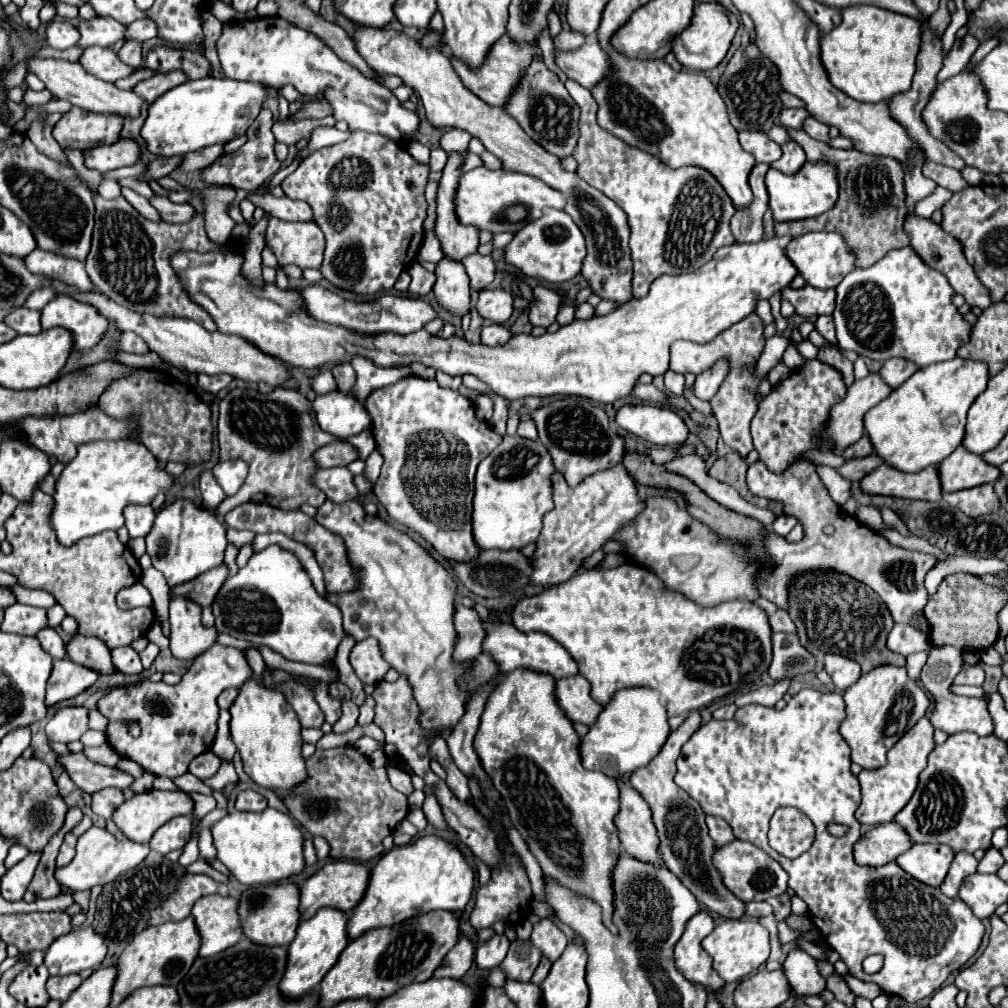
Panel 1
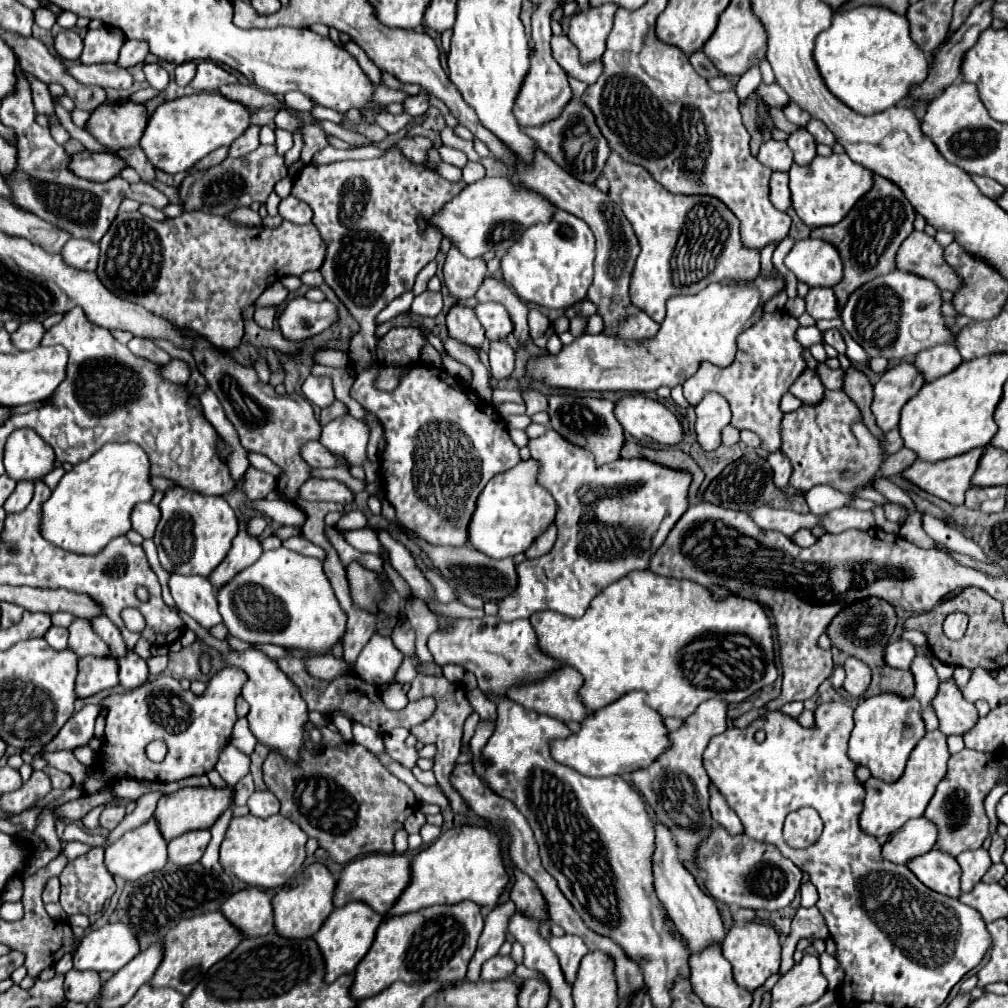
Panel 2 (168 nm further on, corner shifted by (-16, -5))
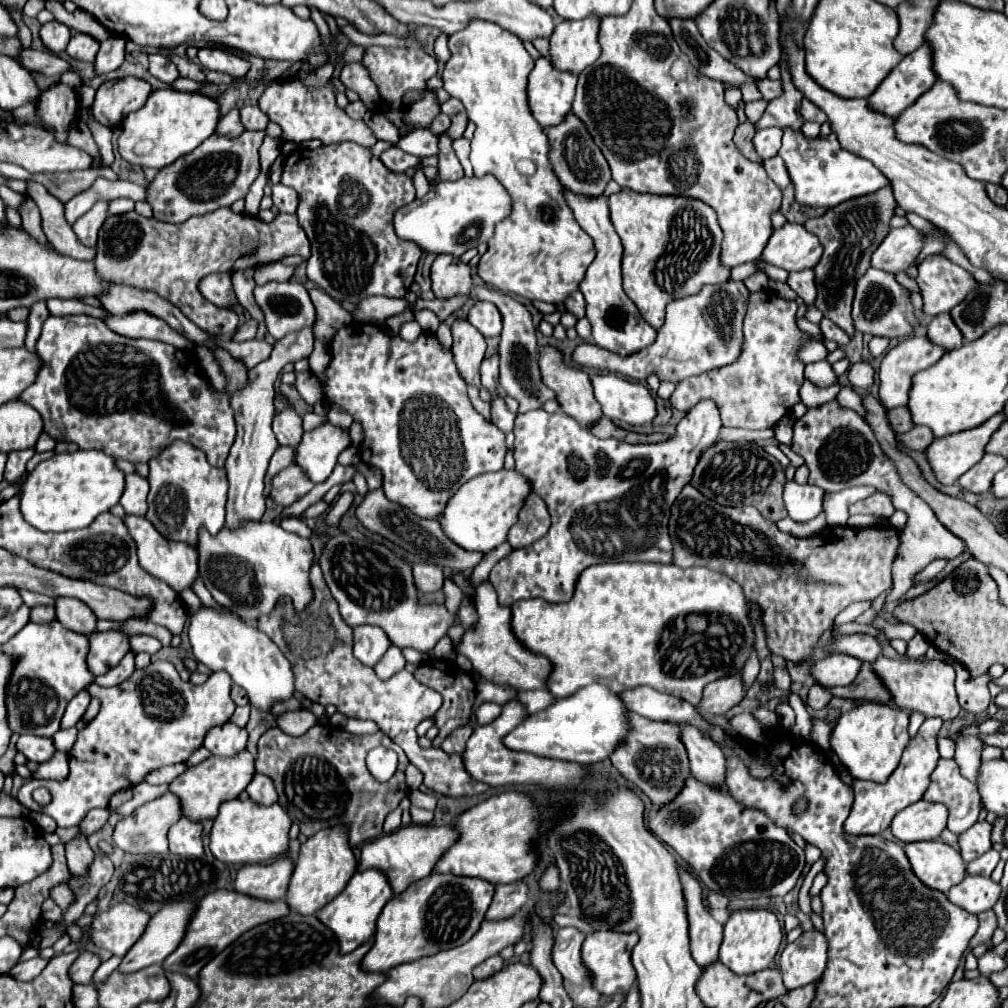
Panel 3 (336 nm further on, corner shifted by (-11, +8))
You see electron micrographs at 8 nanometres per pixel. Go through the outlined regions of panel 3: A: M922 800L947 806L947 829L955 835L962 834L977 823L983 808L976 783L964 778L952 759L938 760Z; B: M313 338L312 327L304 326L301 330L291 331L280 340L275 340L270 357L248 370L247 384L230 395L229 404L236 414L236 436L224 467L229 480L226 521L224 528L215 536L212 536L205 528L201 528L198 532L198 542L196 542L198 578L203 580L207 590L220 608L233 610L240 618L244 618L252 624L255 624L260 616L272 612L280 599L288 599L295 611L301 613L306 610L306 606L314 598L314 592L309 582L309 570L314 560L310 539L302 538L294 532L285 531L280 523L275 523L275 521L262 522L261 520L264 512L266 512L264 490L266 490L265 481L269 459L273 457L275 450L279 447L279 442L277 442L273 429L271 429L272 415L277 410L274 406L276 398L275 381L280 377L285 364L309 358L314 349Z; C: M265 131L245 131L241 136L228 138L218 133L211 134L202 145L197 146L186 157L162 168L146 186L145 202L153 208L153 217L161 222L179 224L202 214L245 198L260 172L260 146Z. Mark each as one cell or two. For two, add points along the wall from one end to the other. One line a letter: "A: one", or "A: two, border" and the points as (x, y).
A: one
B: two, border (260, 519), (243, 520), (236, 527), (224, 527)
C: one

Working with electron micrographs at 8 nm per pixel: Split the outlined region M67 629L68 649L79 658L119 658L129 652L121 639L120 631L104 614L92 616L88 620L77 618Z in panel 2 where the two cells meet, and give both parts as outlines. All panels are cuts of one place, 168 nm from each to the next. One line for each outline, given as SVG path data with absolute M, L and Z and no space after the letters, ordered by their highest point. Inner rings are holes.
M106 615L92 616L92 618L88 619L88 622L89 626L92 626L92 630L96 632L96 635L102 638L108 647L110 647L114 658L127 655L129 651L126 649L124 640L121 639L120 631L117 630L116 625Z
M77 618L67 629L69 632L68 649L79 658L86 656L107 658L112 656L110 647L96 635L92 626L89 626L88 620Z

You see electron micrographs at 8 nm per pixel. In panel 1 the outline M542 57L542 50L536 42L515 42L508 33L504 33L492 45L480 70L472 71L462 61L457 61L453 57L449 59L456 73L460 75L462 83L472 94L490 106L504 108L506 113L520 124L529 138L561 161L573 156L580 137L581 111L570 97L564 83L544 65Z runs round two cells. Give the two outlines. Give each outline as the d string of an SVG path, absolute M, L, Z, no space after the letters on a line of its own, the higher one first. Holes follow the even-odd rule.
M504 33L498 41L492 45L492 49L486 57L484 65L480 70L472 71L465 66L462 61L457 61L453 57L449 57L452 66L455 68L456 73L460 75L464 86L472 94L478 96L483 102L490 106L497 106L504 108L509 101L512 94L515 94L517 87L520 85L528 68L535 59L542 59L542 50L538 48L536 42L533 43L519 43L515 42L508 33Z
M543 59L532 61L523 81L517 87L515 94L509 98L504 110L520 124L529 138L561 161L563 158L573 156L580 137L581 111L570 97L564 83L544 64Z

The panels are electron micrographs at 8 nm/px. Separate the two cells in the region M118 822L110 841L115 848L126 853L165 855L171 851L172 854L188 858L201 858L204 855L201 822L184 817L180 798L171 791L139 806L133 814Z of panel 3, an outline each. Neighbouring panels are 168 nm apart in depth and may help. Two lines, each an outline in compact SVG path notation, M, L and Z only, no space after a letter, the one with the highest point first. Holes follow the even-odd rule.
M169 791L139 806L130 816L120 819L114 827L110 841L115 848L120 848L126 853L165 855L169 851L168 831L180 818L184 818L180 798Z
M180 818L168 831L169 851L181 857L201 858L204 855L202 830L200 821Z

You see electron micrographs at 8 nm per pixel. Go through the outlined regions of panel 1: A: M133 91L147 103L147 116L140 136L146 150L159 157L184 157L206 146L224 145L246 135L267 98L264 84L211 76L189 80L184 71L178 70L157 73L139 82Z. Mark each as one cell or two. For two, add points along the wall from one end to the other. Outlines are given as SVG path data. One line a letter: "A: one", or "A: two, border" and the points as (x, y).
A: two, border (189, 80), (168, 89), (147, 105)

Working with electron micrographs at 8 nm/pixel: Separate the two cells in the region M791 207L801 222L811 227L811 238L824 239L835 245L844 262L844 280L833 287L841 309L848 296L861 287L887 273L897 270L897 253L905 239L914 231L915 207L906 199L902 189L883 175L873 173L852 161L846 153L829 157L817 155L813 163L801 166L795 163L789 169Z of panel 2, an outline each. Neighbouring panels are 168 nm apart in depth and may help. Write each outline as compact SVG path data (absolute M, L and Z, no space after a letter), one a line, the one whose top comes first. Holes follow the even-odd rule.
M846 153L832 154L829 157L817 155L810 165L801 166L795 162L789 169L791 207L801 222L811 228L842 221L854 204L871 190L872 184L873 172L852 161Z
M873 173L873 184L854 204L839 223L811 228L810 237L824 239L835 245L844 262L844 280L833 287L841 309L848 296L861 287L887 273L897 270L897 253L905 239L914 231L915 207L906 199L902 189L883 175Z

